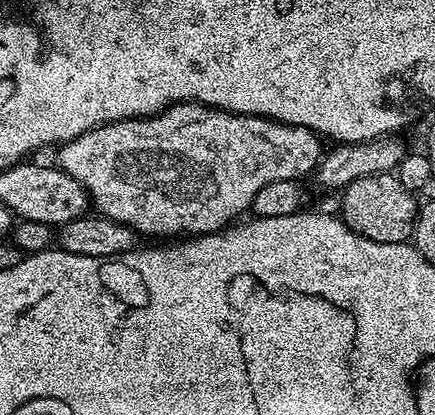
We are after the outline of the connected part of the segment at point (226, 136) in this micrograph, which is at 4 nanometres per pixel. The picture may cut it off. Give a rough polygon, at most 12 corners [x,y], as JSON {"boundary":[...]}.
{"boundary":[[205,103],[59,148],[141,236],[223,231],[321,136]]}

